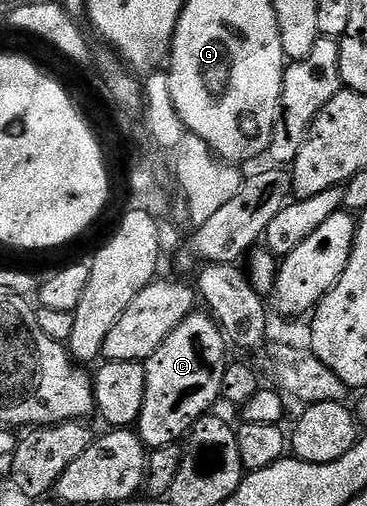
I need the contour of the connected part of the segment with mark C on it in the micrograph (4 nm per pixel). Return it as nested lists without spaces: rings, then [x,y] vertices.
[[[196,311],[157,347],[147,362],[145,403],[137,422],[139,438],[148,450],[182,442],[202,417],[208,416],[220,400],[221,379],[229,358],[229,342],[215,321],[206,312]]]

